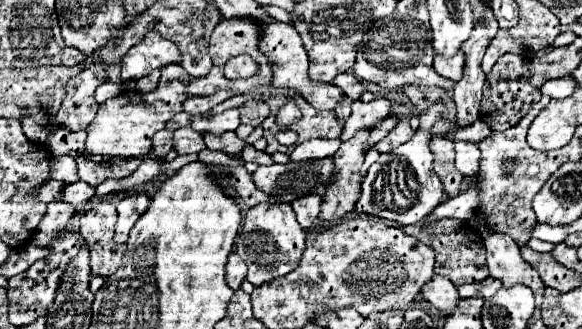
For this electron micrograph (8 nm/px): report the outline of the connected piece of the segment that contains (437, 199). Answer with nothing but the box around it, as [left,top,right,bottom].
[356,102,446,226]

